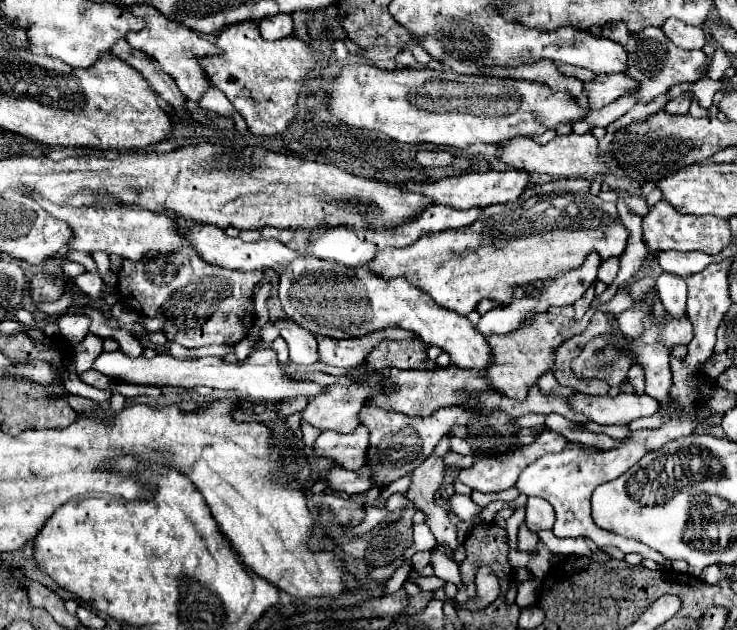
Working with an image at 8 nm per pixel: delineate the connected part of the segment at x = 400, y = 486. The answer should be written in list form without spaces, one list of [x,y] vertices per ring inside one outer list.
[[[412,472],[405,475],[405,477],[399,478],[397,481],[390,483],[388,487],[380,491],[380,496],[377,500],[379,506],[384,505],[388,498],[395,493],[405,493],[409,489],[411,484]]]

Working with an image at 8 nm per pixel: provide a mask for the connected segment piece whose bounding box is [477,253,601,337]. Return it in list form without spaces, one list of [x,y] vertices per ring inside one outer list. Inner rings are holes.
[[[589,253],[581,269],[573,269],[569,273],[563,273],[561,277],[553,277],[553,281],[533,281],[533,285],[517,285],[517,289],[513,289],[513,301],[509,305],[505,305],[503,309],[491,309],[489,313],[481,317],[481,321],[477,323],[479,333],[483,333],[485,337],[491,333],[503,335],[503,333],[515,331],[523,323],[525,317],[545,313],[549,311],[549,307],[563,307],[563,305],[575,303],[589,289],[589,285],[597,279],[599,265],[601,265],[601,257],[597,257],[597,253]]]

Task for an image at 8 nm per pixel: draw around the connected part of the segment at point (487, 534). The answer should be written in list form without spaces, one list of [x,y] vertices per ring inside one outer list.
[[[495,523],[479,525],[467,535],[465,547],[467,547],[467,557],[461,563],[461,573],[477,573],[479,567],[487,565],[495,571],[499,579],[507,579],[507,531],[505,529],[497,527]]]

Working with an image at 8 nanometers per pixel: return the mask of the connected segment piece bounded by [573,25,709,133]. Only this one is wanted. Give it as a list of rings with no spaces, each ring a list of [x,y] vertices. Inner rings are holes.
[[[609,25],[609,29],[589,29],[591,35],[597,37],[607,37],[611,41],[617,41],[619,45],[625,45],[625,51],[629,55],[629,65],[627,65],[627,75],[635,77],[637,81],[637,93],[629,93],[629,97],[619,97],[617,101],[589,111],[587,117],[583,117],[581,121],[573,123],[573,131],[575,133],[587,133],[591,131],[591,127],[601,125],[607,127],[613,121],[617,121],[619,117],[623,117],[629,109],[633,109],[637,103],[651,103],[655,97],[659,97],[661,93],[665,93],[671,85],[677,83],[693,83],[699,79],[705,79],[709,73],[709,59],[701,49],[693,49],[693,51],[685,51],[675,47],[663,33],[661,27],[647,27],[641,33],[629,33],[625,29],[625,25]]]

